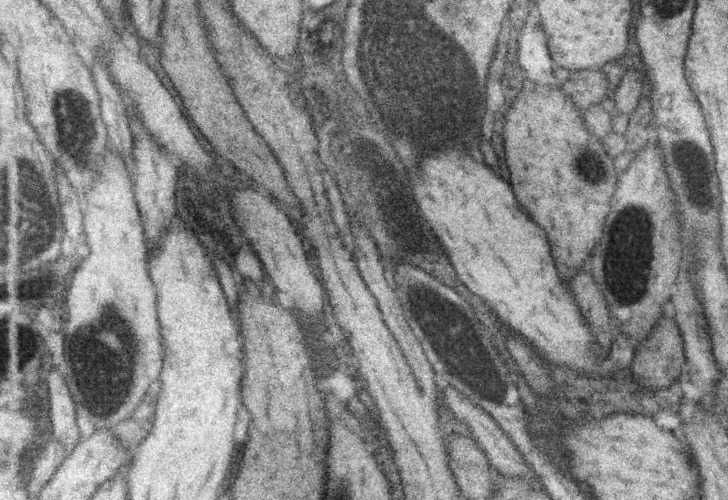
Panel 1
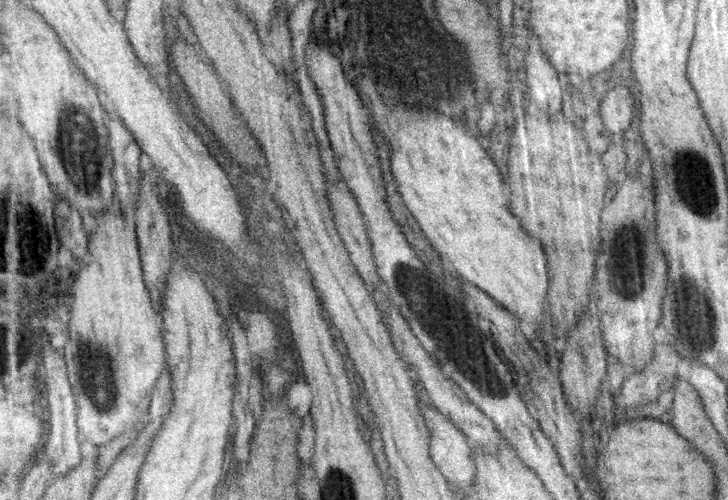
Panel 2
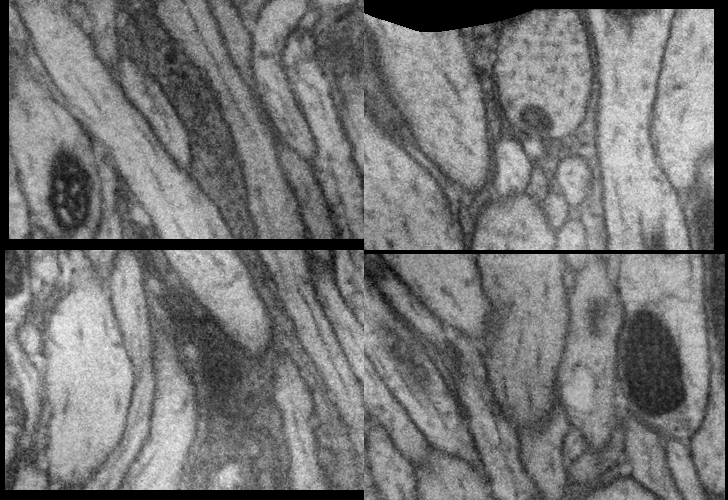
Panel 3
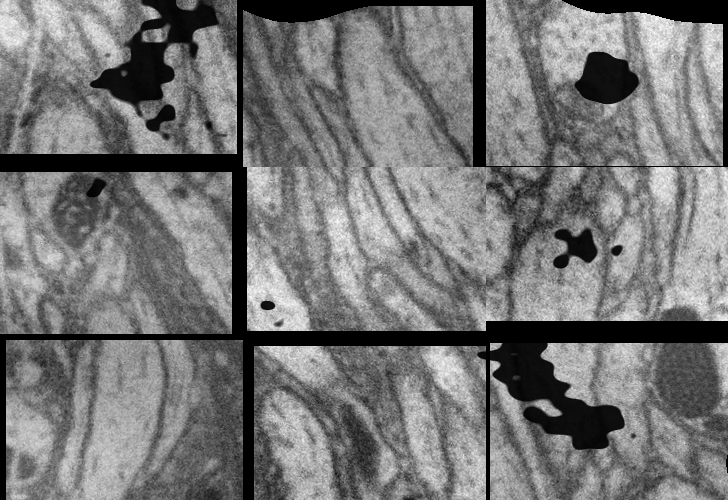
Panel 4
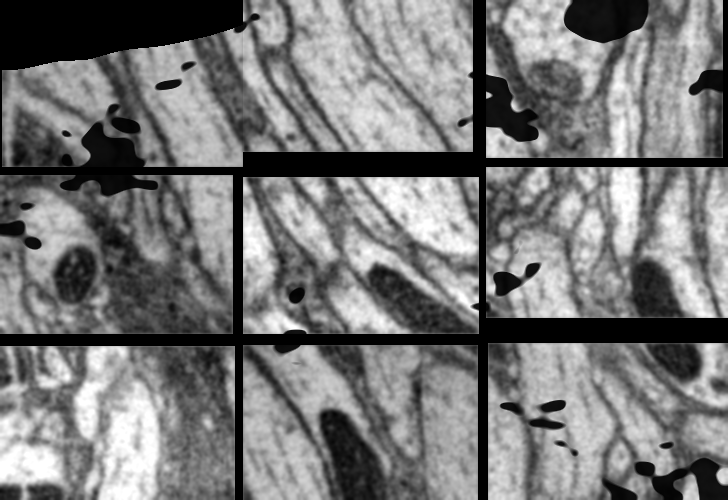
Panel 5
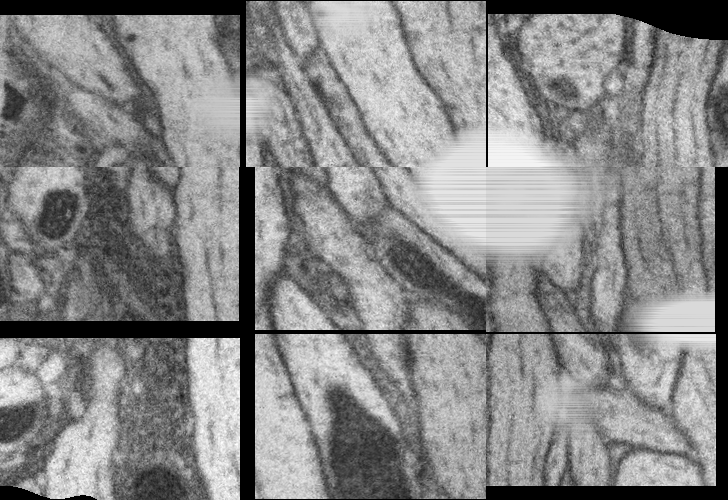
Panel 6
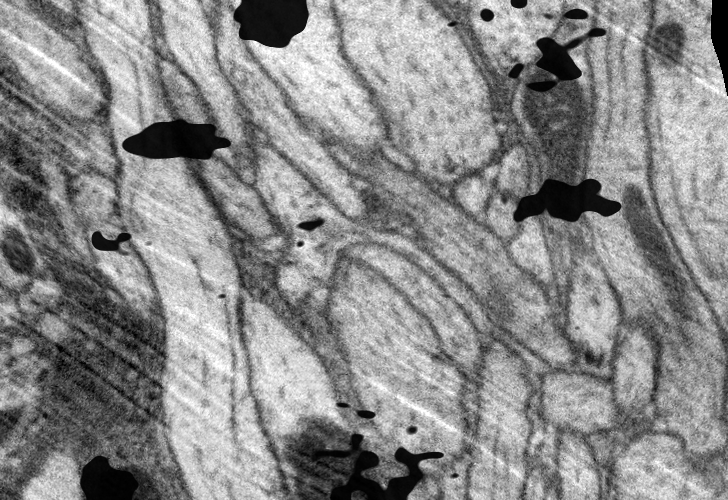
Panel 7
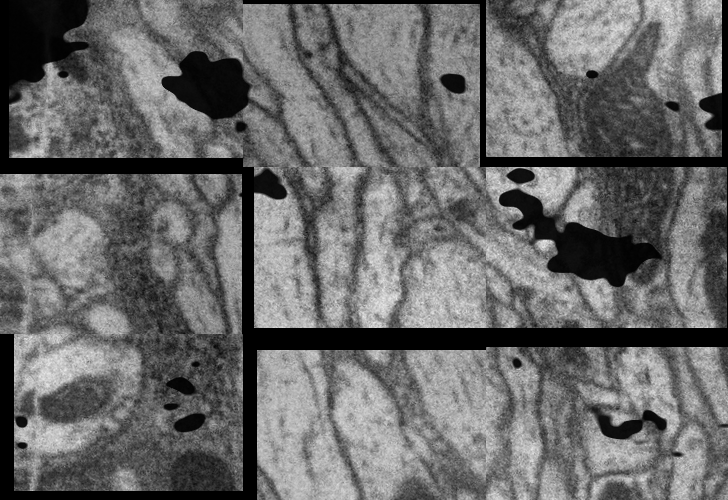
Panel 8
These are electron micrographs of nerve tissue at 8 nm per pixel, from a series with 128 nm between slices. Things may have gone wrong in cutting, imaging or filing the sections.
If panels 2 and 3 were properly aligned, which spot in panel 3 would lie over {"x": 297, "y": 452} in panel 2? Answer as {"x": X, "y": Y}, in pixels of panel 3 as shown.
{"x": 266, "y": 479}

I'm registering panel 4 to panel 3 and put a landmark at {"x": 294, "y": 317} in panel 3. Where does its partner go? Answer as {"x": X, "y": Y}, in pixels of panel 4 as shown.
{"x": 323, "y": 307}

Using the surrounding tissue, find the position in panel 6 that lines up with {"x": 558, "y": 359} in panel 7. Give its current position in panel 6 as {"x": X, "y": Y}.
{"x": 574, "y": 365}

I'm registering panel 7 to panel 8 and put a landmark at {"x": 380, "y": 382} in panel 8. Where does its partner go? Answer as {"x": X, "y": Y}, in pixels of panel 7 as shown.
{"x": 298, "y": 350}

